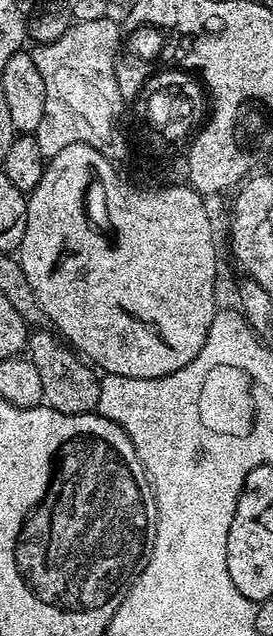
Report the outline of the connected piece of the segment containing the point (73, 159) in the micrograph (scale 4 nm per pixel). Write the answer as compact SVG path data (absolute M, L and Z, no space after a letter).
M84 143L64 147L64 151L49 158L40 183L28 194L28 227L24 227L24 239L16 251L16 260L21 265L24 275L28 275L28 283L32 283L32 291L40 307L44 307L50 325L91 366L97 367L103 374L124 375L132 379L156 379L172 375L172 371L180 371L180 367L188 367L188 363L192 363L192 359L200 355L200 347L204 347L208 327L216 312L214 284L218 281L218 249L214 246L214 225L210 222L210 213L206 210L205 203L202 202L205 201L203 194L197 189L189 185L137 189L114 170L114 165L115 162L105 153L96 151Z

